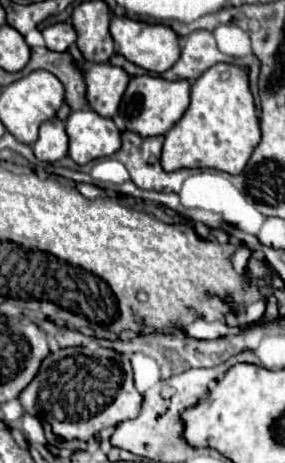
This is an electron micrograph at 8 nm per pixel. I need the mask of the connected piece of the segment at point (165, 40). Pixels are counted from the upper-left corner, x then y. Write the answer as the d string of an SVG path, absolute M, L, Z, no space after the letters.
M123 16L123 18L111 20L111 36L117 44L117 52L125 56L129 62L145 68L147 72L163 74L179 60L179 36L169 26L163 26L163 24L151 26L151 24L135 22Z

